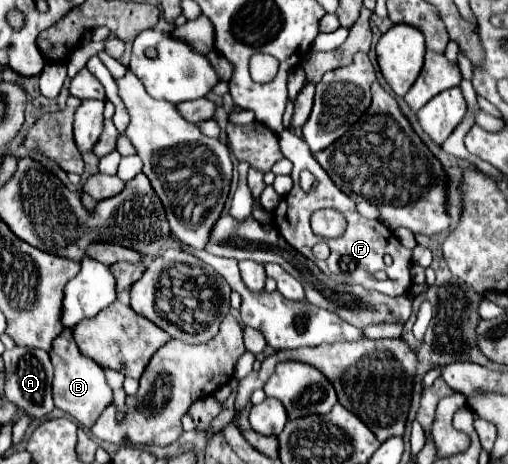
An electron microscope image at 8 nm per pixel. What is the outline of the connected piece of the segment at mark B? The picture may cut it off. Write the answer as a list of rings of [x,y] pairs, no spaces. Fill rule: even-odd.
[[[65,329],[51,347],[51,361],[55,367],[55,379],[53,379],[53,399],[55,407],[75,417],[81,425],[93,427],[93,423],[99,419],[101,411],[105,411],[113,403],[113,393],[105,381],[105,371],[93,361],[87,359],[75,345],[71,329]]]

